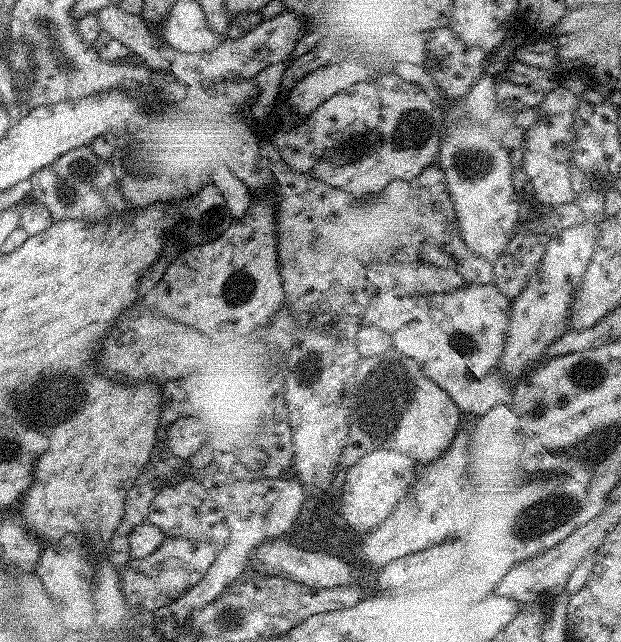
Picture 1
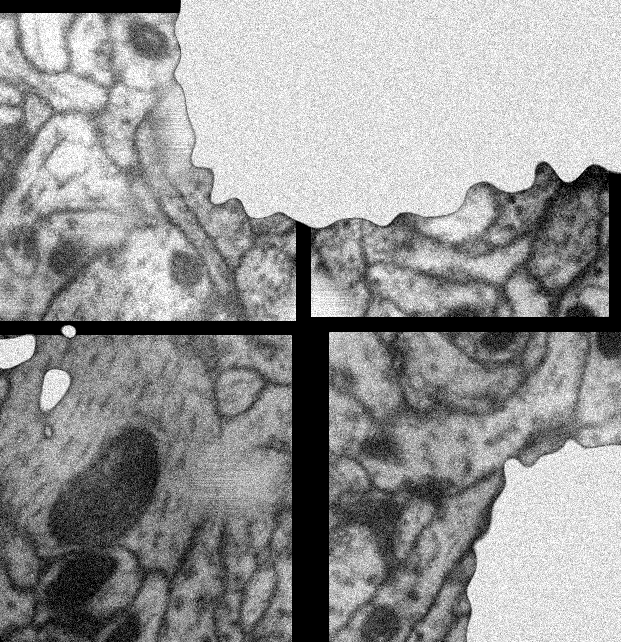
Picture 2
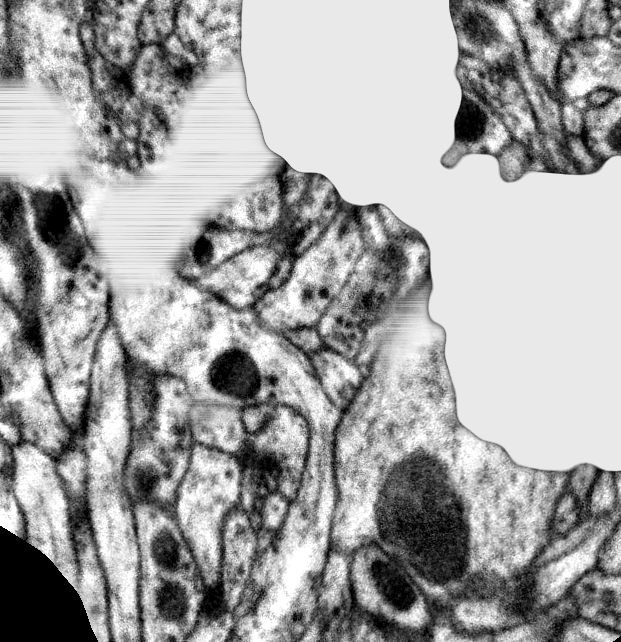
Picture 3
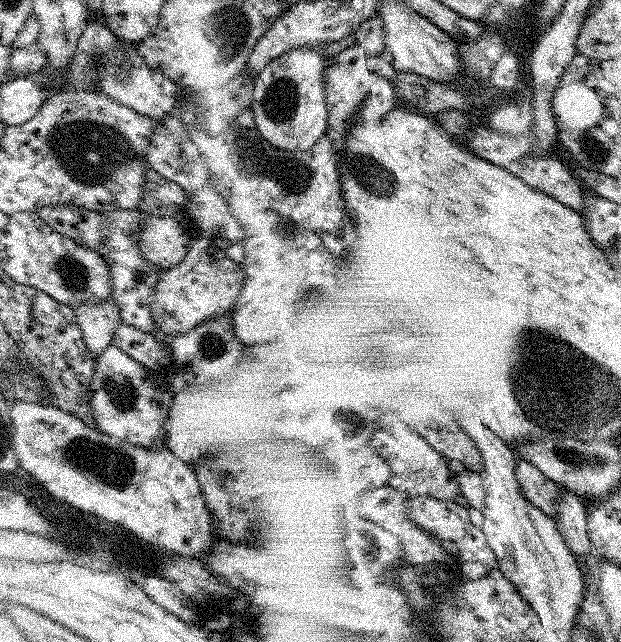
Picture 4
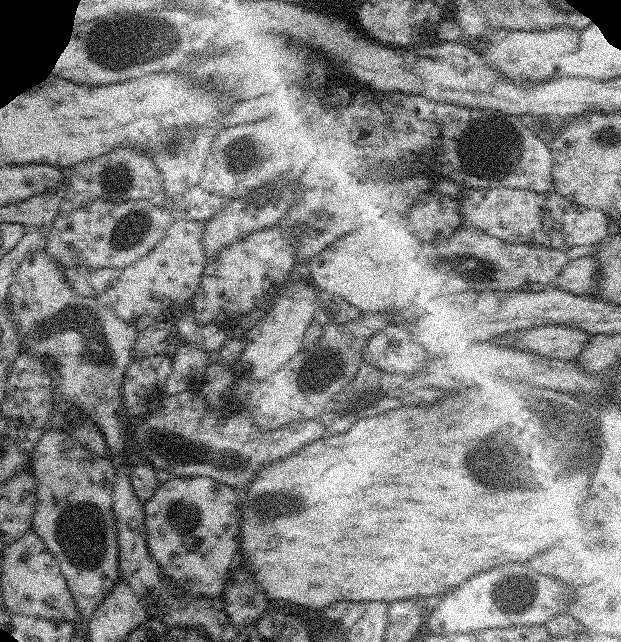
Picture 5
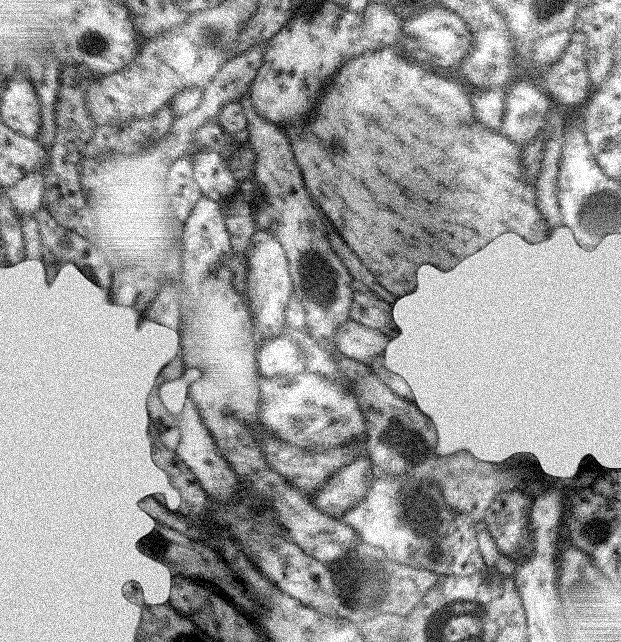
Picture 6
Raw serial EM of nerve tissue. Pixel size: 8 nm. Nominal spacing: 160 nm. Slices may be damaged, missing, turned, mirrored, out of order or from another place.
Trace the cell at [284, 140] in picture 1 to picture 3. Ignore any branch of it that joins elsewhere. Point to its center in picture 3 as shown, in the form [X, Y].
[460, 130]

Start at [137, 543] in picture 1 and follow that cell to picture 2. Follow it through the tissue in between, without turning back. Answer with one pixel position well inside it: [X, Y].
[260, 591]

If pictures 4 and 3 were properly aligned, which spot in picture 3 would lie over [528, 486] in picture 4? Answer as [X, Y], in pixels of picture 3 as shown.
[331, 545]

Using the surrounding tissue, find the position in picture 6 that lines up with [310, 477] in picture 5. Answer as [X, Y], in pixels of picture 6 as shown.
[353, 205]

